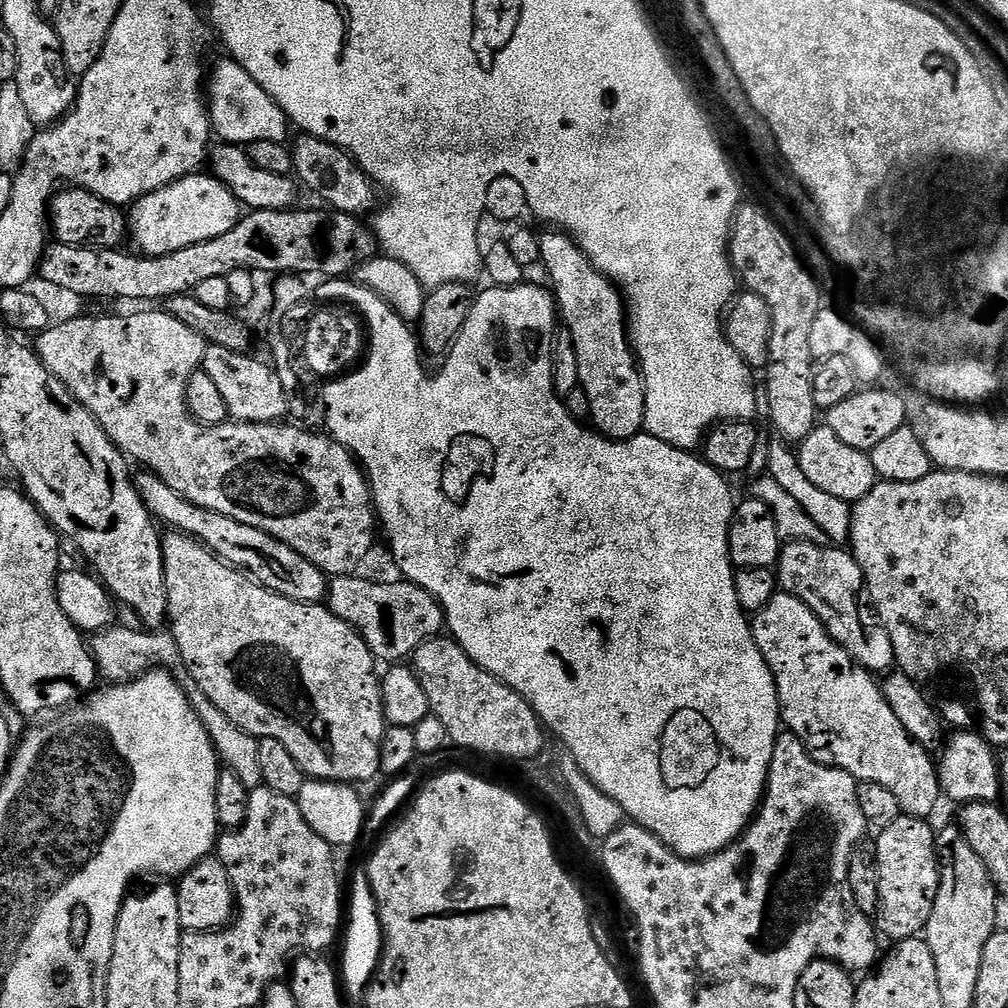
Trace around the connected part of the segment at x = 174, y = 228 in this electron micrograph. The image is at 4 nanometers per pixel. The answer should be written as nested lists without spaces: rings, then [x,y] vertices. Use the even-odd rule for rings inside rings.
[[[200,175],[184,176],[131,205],[126,216],[126,236],[130,244],[132,240],[133,249],[145,256],[174,254],[174,250],[186,250],[186,246],[198,246],[198,242],[210,242],[210,238],[234,230],[242,215],[240,200],[234,198],[234,194],[230,194],[230,190],[215,176]]]

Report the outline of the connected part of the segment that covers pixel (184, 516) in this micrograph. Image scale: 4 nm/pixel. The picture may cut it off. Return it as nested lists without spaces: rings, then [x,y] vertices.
[[[144,470],[141,473],[140,477],[138,475],[135,477],[134,483],[153,521],[159,522],[165,529],[194,537],[199,544],[209,548],[225,564],[231,564],[232,567],[247,572],[249,576],[259,580],[265,588],[269,588],[280,596],[303,604],[318,604],[325,599],[329,581],[324,572],[318,570],[318,566],[314,566],[314,562],[302,558],[302,554],[298,554],[278,538],[254,526],[234,522],[234,518],[192,504],[189,500],[179,496],[170,486],[166,486],[166,482],[159,480],[153,472]]]

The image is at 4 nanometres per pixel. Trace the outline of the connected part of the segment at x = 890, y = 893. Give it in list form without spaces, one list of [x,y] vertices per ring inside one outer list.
[[[901,815],[890,826],[879,829],[875,837],[878,854],[878,890],[880,905],[874,917],[875,927],[881,937],[889,936],[892,942],[908,940],[912,936],[920,936],[930,922],[930,914],[934,910],[934,902],[938,898],[940,885],[940,859],[936,857],[936,832],[928,825],[927,819],[919,816]]]

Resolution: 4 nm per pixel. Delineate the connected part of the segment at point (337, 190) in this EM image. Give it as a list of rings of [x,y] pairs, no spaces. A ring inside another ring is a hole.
[[[300,134],[297,137],[297,140],[293,139],[290,144],[292,170],[295,179],[303,187],[305,184],[320,199],[317,201],[323,202],[331,211],[359,217],[363,217],[364,212],[371,213],[377,207],[377,185],[373,184],[372,179],[360,169],[353,156],[325,140],[307,134]]]

